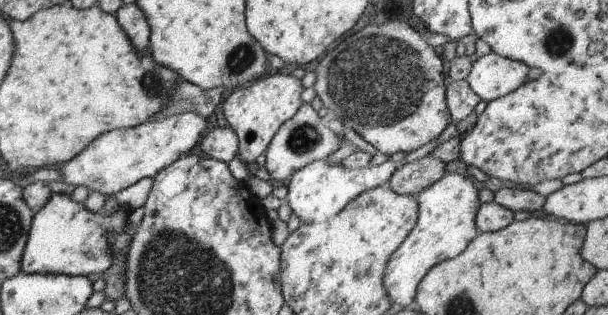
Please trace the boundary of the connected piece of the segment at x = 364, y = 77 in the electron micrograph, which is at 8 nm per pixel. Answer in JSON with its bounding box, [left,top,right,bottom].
[312,20,451,154]

